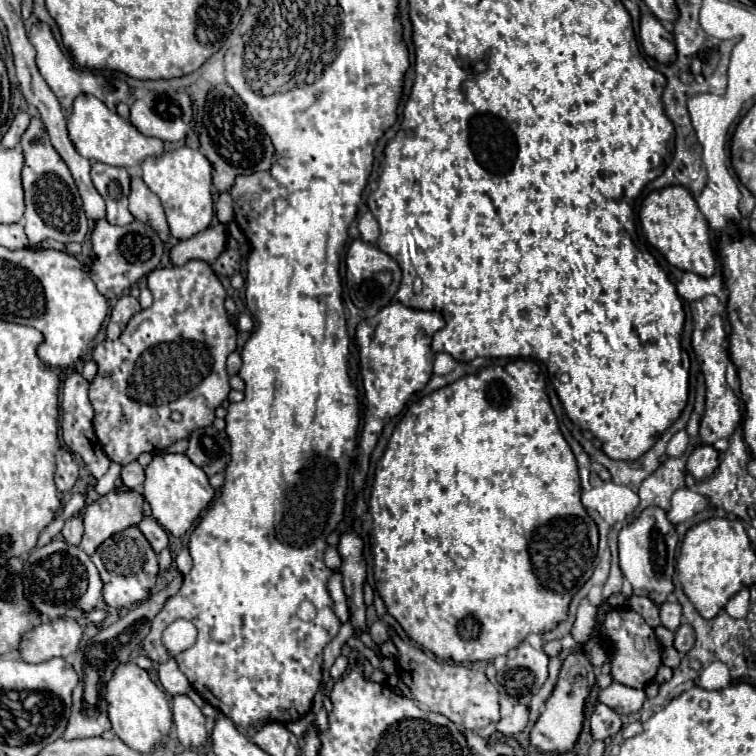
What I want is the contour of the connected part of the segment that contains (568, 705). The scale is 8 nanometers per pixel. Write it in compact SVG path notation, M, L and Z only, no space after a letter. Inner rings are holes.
M584 650L570 652L562 662L556 686L554 686L550 698L546 700L546 706L544 706L540 718L536 720L536 724L530 730L530 744L536 750L540 750L544 754L568 754L574 750L578 736L582 732L582 724L584 724L586 700L588 700L594 684L596 684L596 670L590 664L588 654Z

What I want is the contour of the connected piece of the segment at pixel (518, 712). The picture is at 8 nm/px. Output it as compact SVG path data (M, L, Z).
M514 706L514 712L496 724L496 732L500 732L502 736L514 736L524 730L526 720L528 720L528 706Z

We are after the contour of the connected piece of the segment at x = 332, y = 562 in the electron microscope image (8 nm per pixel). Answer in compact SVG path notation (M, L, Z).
M328 546L324 553L324 562L330 569L335 570L340 568L342 561L335 547Z

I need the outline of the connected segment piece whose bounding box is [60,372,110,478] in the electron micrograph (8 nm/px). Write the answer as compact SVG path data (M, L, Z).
M74 372L74 374L70 374L66 378L64 390L62 390L62 404L60 404L60 408L62 408L62 438L64 438L64 442L68 444L68 448L74 454L78 454L84 460L86 468L90 470L90 474L94 474L96 478L104 476L108 472L108 468L110 468L110 460L104 454L104 450L102 450L94 430L92 430L94 408L92 408L92 404L88 400L88 382L78 372Z

